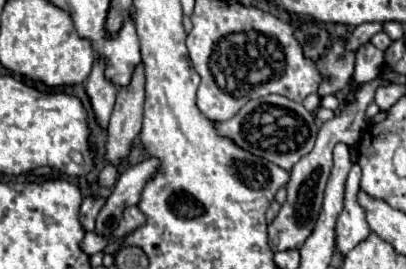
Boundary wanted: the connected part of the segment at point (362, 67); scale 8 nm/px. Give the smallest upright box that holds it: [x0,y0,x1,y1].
[353,44,385,88]

